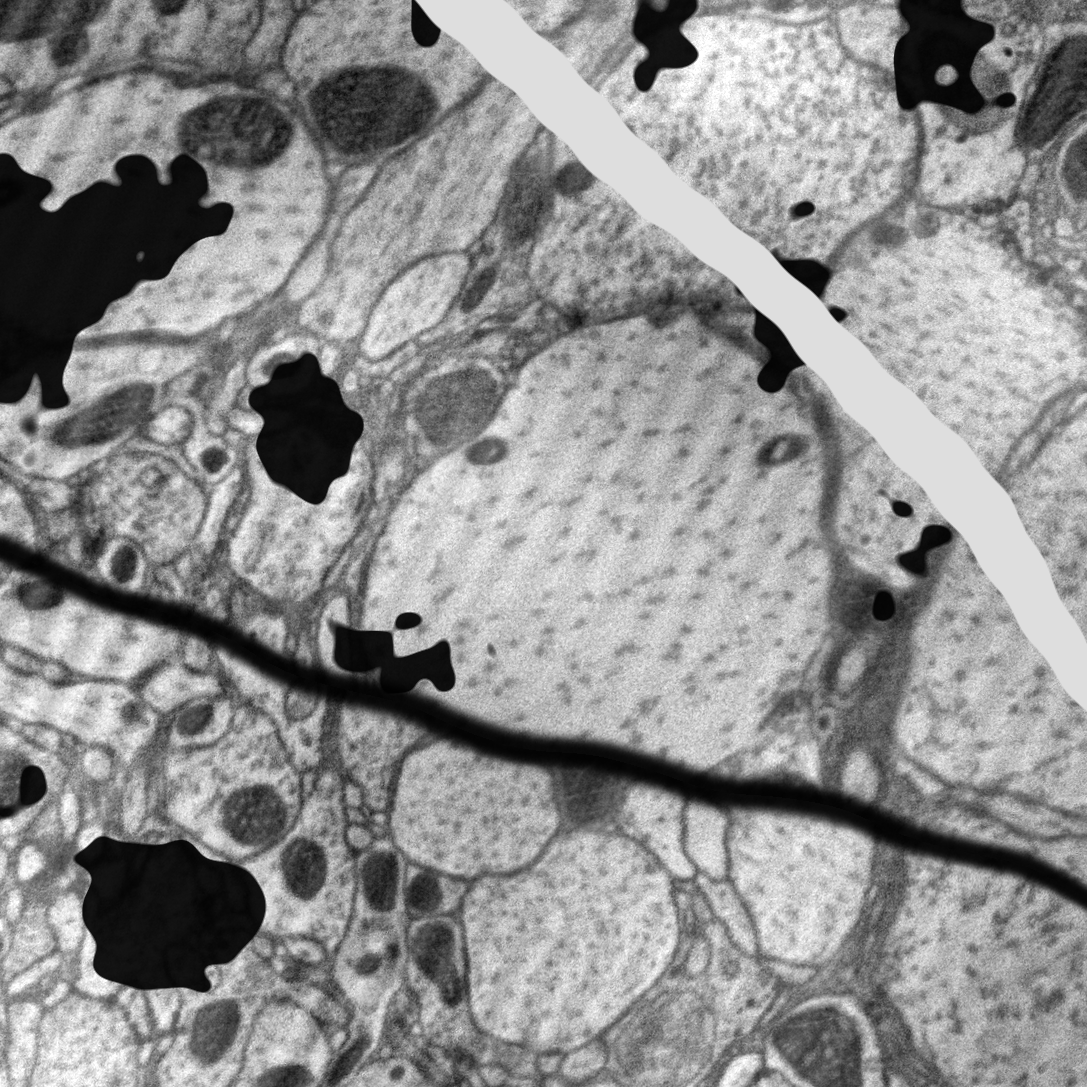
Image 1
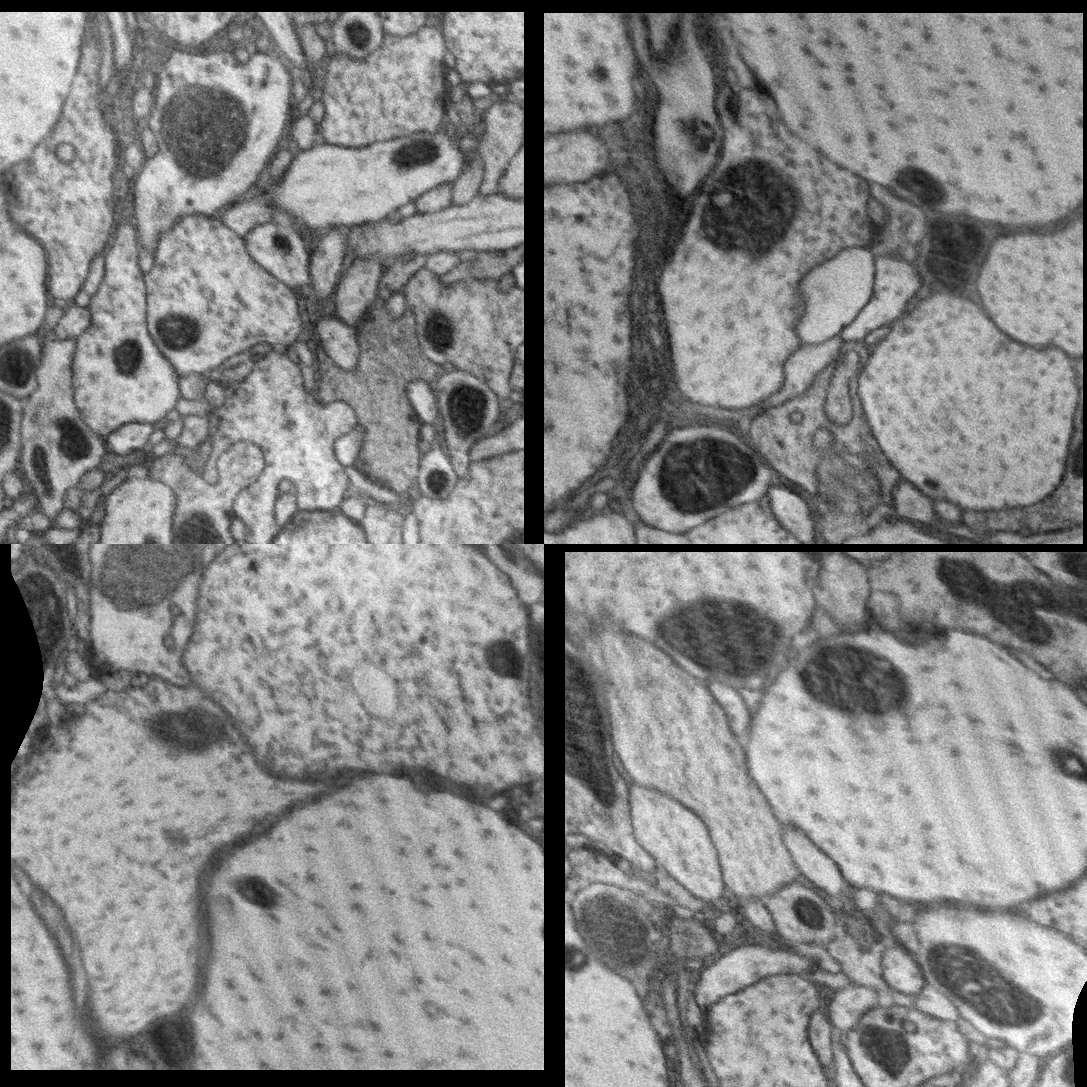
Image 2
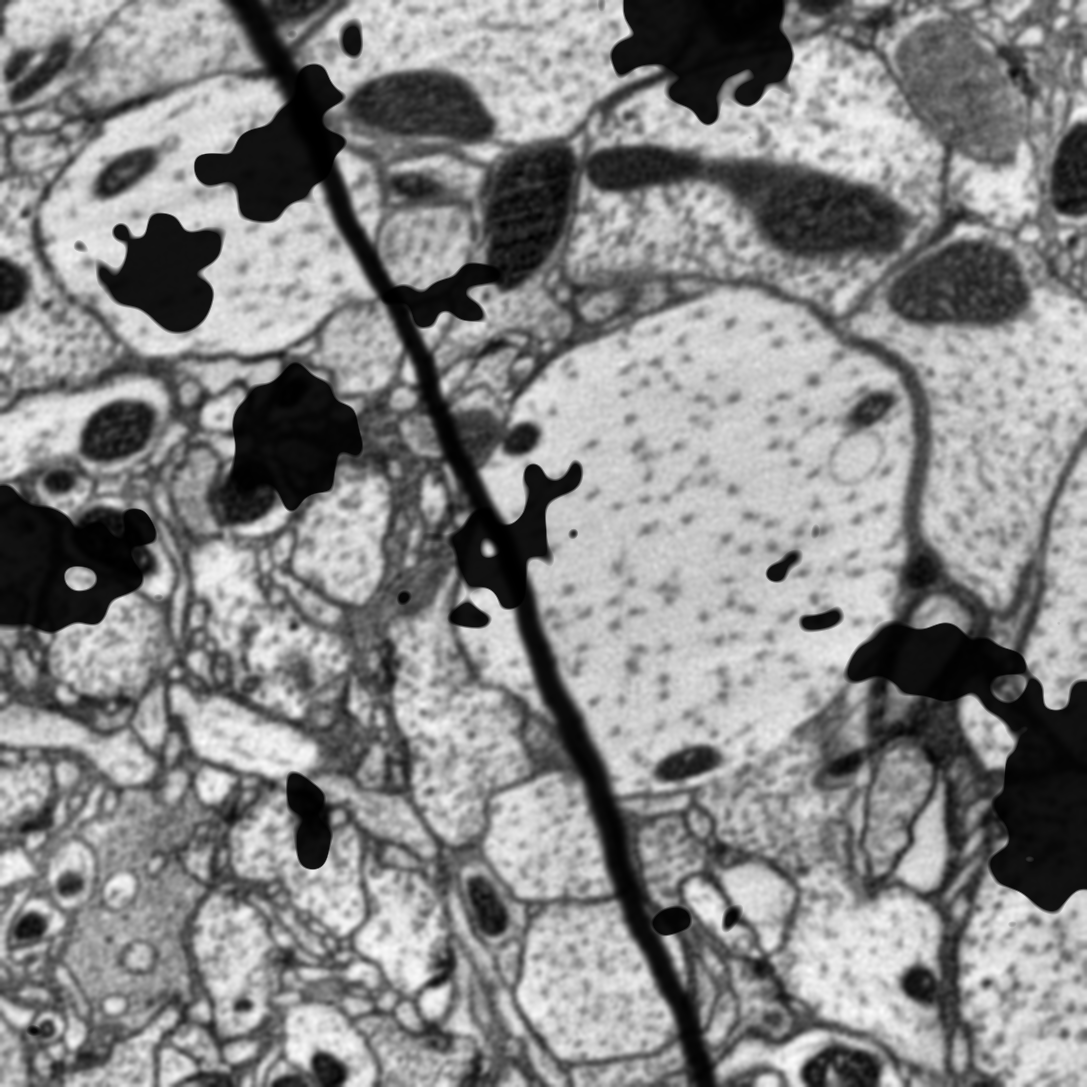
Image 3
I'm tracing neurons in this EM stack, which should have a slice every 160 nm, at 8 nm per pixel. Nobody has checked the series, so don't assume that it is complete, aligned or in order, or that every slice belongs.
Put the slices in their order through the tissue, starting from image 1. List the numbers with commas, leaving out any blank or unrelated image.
1, 2, 3

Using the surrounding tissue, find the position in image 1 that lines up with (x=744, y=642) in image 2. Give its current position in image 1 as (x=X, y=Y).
(x=366, y=103)

